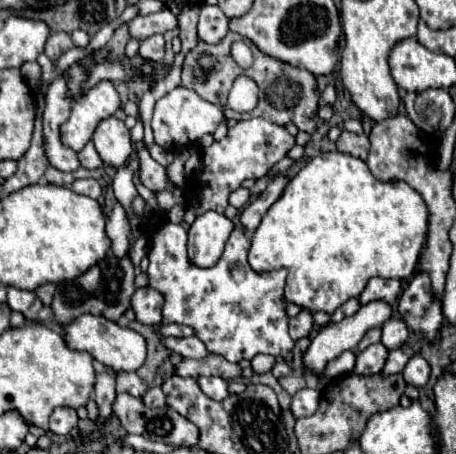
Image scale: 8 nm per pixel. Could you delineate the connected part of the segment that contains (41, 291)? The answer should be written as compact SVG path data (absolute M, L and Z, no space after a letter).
M43 284L43 286L39 286L39 288L35 290L35 294L41 298L41 302L43 302L45 306L49 306L51 300L53 300L53 294L55 294L55 284Z

